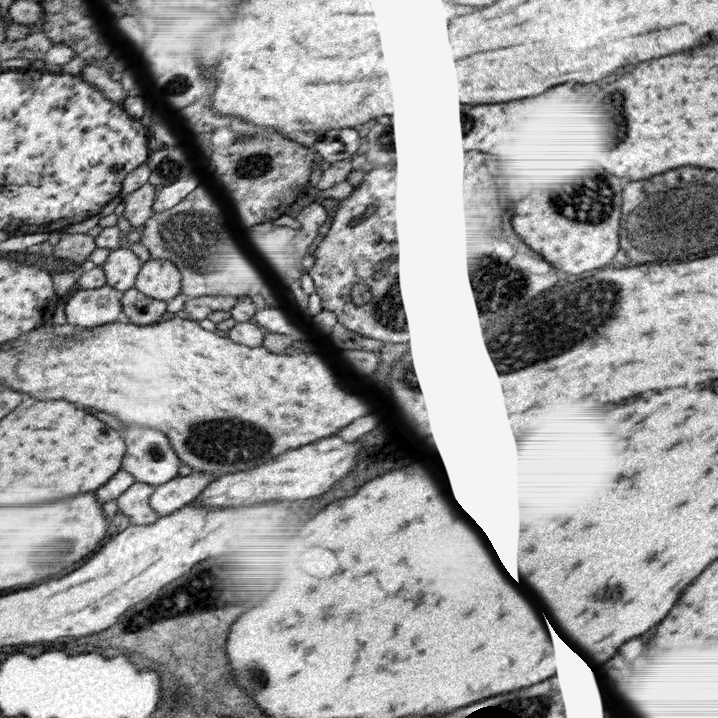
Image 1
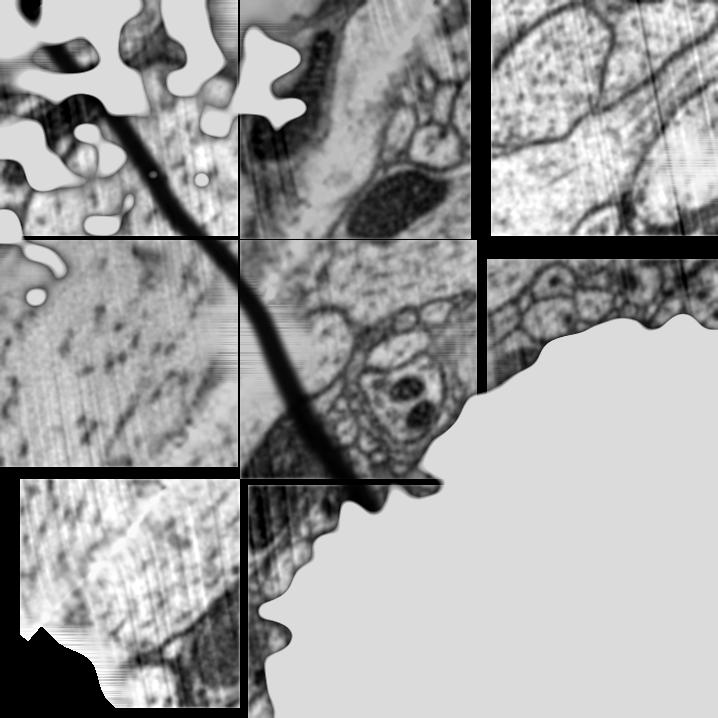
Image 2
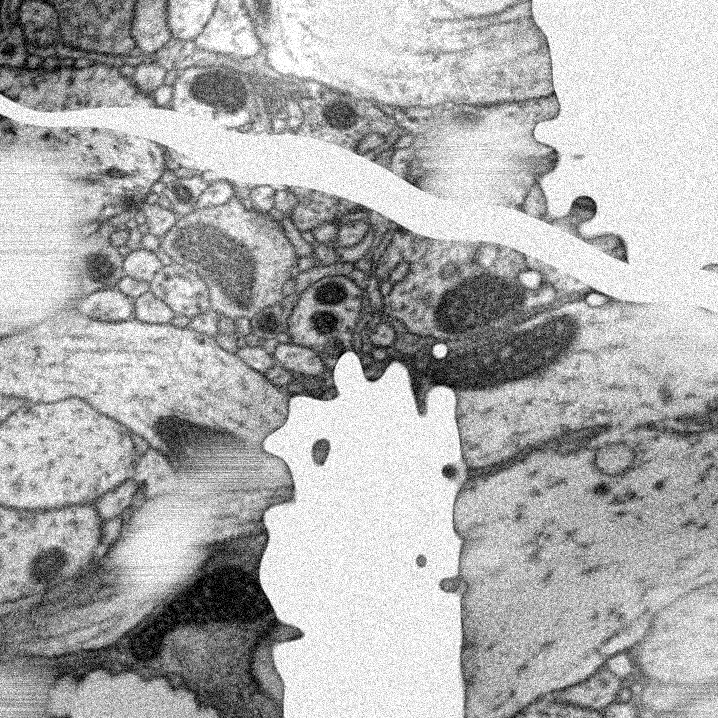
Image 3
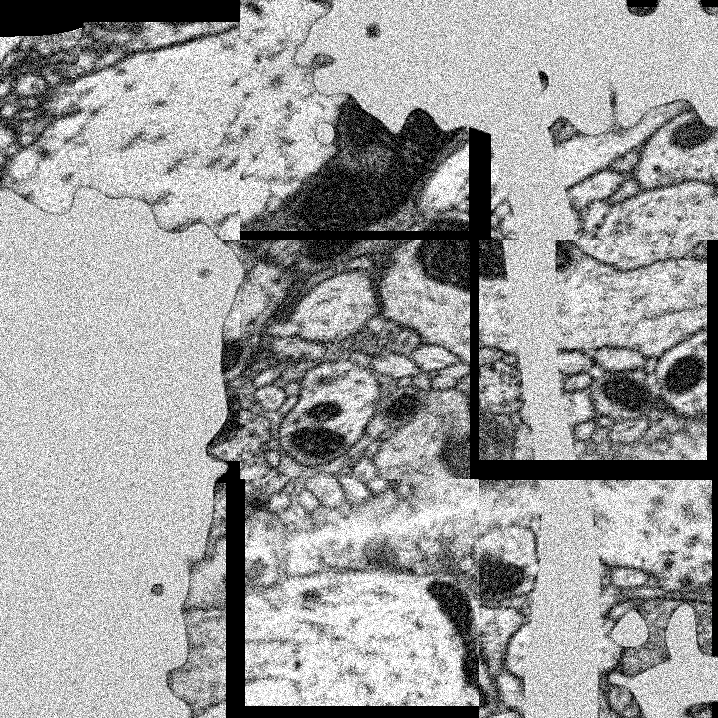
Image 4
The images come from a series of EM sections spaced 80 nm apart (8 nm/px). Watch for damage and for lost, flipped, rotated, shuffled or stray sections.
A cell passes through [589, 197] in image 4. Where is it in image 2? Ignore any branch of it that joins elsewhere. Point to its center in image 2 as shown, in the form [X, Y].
[401, 125]

